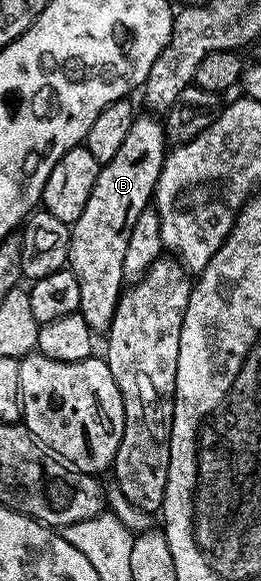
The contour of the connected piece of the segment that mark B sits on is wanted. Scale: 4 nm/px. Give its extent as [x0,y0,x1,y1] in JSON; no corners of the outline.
[67,115,169,334]

